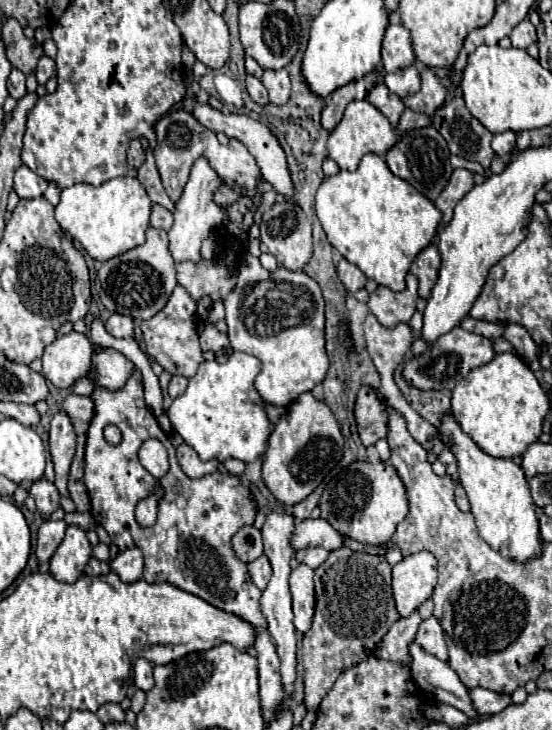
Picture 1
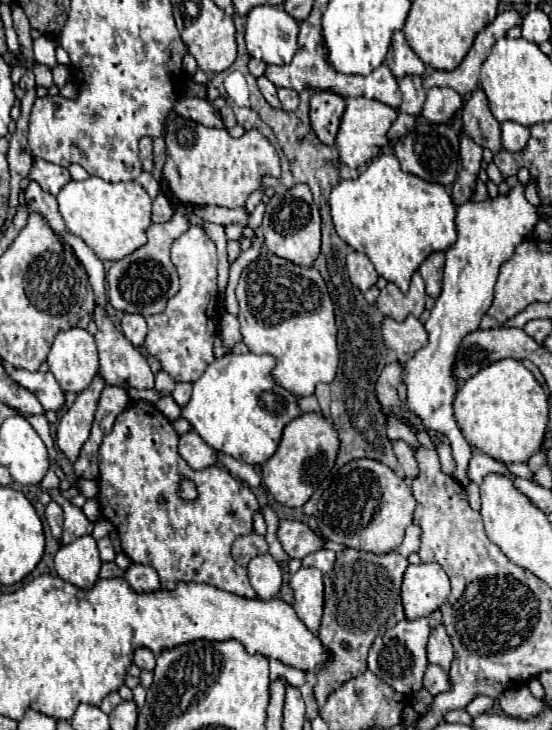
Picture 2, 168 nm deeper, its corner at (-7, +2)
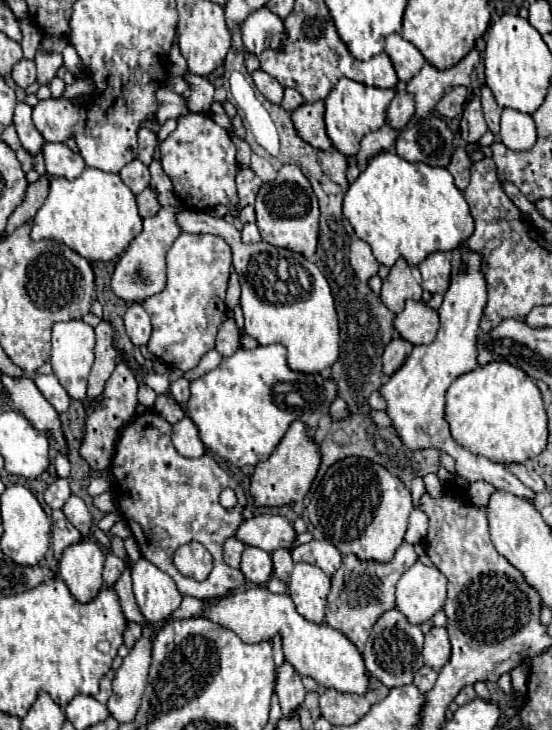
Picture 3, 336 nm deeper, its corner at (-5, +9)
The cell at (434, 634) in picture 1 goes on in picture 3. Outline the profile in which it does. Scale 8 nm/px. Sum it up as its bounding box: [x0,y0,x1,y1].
[422,626,450,670]

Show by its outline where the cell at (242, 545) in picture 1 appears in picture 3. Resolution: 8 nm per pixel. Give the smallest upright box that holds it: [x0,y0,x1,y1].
[224,536,246,568]

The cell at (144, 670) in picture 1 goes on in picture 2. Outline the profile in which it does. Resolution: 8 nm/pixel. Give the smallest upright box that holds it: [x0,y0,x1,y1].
[132,647,154,671]

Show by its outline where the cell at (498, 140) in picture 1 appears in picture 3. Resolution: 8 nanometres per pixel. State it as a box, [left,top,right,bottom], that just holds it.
[500,108,536,152]

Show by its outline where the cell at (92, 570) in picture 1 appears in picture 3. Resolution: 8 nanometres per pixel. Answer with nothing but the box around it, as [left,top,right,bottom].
[102,552,124,584]

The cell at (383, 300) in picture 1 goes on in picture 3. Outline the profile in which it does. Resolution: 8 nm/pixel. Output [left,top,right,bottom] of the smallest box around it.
[380,260,422,314]

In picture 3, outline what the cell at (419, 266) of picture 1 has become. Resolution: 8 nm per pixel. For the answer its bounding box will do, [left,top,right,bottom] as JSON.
[420,252,452,294]

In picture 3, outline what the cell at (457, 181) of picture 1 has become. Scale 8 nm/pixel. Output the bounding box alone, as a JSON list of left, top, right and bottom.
[460,96,486,144]

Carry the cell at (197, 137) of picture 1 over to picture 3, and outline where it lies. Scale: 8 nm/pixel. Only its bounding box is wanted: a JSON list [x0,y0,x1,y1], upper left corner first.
[158,114,240,210]

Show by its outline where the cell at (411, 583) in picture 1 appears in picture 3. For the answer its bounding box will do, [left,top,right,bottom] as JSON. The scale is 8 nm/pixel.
[396,562,446,624]

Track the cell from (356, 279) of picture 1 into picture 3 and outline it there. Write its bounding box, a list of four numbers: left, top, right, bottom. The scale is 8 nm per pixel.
[350,240,378,282]

